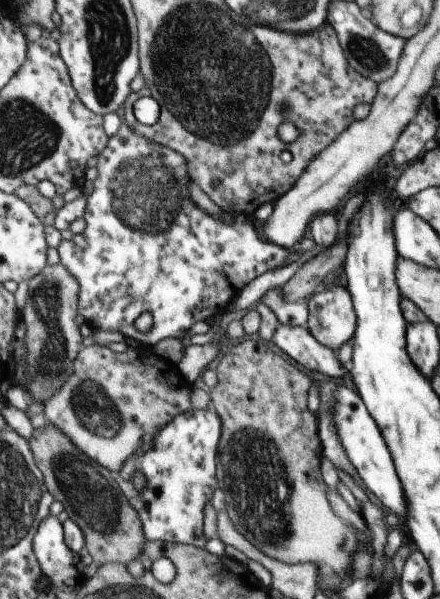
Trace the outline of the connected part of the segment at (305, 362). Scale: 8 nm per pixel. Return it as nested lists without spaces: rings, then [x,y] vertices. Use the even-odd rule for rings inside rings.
[[[281,324],[272,334],[271,340],[278,350],[284,351],[300,367],[316,375],[340,379],[347,370],[338,362],[336,353],[319,344],[307,328]]]

